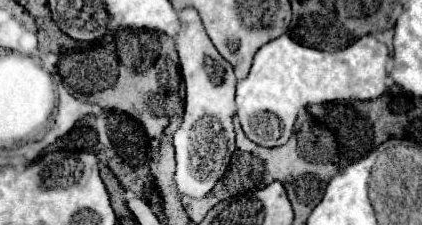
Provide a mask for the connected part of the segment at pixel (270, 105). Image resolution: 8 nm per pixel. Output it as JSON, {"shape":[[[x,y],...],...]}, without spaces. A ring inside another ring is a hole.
{"shape":[[[289,35],[269,41],[257,51],[251,73],[237,83],[237,117],[243,133],[261,147],[285,145],[299,109],[329,101],[371,101],[387,91],[389,51],[375,35],[365,35],[339,51],[319,51],[295,43]]]}

